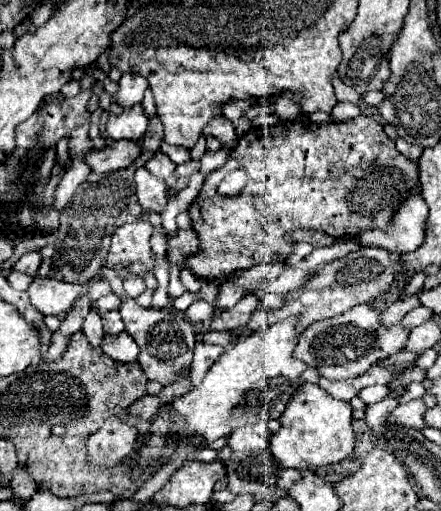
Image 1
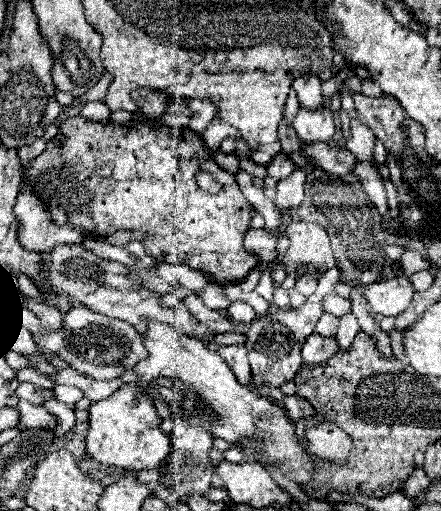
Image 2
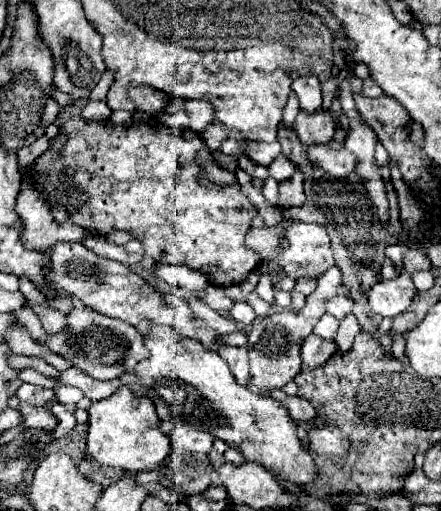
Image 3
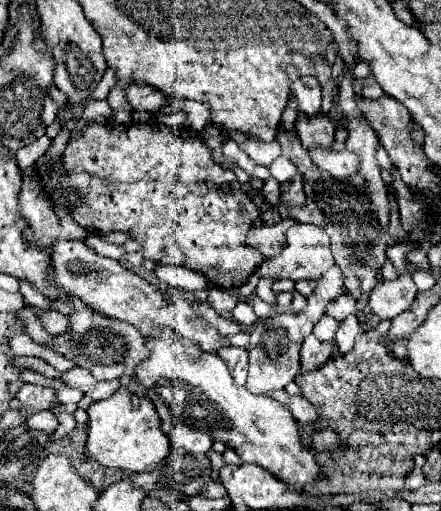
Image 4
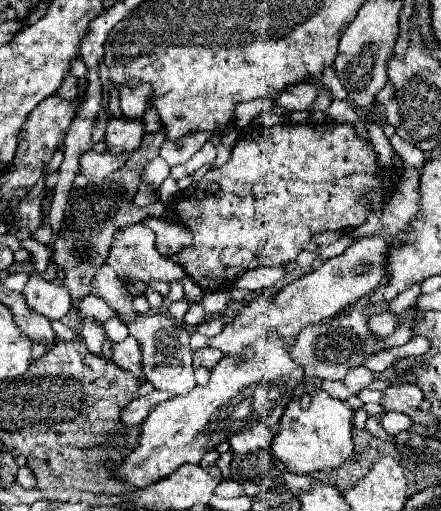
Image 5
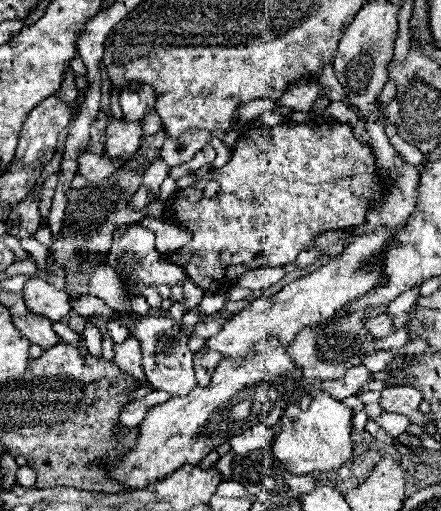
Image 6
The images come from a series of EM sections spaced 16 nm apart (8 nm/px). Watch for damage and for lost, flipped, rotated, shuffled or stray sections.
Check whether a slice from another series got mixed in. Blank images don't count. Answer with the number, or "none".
none

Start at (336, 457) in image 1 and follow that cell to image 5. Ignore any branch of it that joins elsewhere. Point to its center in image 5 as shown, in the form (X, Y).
(313, 440)

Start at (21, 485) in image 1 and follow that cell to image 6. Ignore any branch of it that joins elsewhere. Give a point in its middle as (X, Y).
(26, 477)

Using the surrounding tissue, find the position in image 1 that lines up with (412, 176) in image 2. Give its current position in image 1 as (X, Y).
(28, 176)

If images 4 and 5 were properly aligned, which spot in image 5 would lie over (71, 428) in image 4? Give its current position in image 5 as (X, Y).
(369, 428)

